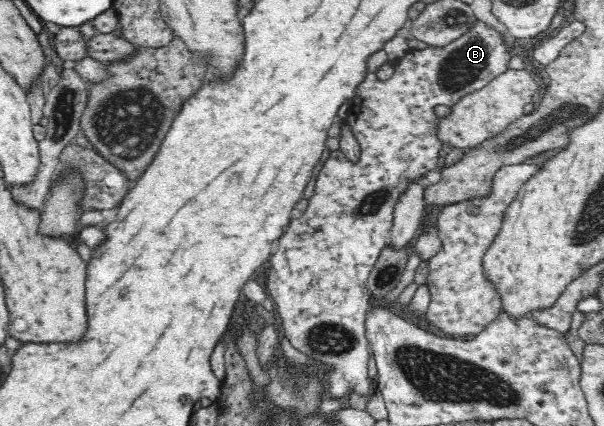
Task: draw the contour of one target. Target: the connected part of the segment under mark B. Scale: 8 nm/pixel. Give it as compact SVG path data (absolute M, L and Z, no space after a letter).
M477 18L474 21L474 24L471 25L471 27L462 36L459 36L456 40L450 41L446 46L429 46L426 49L415 48L413 50L409 50L404 57L394 61L393 75L391 75L391 78L387 79L387 81L379 82L374 79L374 76L369 72L367 78L363 81L363 84L358 86L356 97L349 101L350 108L344 120L344 122L351 127L354 137L359 143L360 152L358 160L356 162L352 162L340 149L331 152L317 178L314 195L308 200L309 206L307 207L307 210L301 217L293 218L288 225L287 231L284 231L284 234L278 239L278 249L274 254L271 254L271 257L269 258L271 268L267 275L267 294L276 303L275 310L278 313L279 319L282 319L281 335L285 335L291 346L299 351L299 353L303 353L303 355L307 355L308 357L306 365L303 365L302 367L295 366L297 374L302 374L303 376L317 375L318 379L322 382L323 399L347 400L351 393L355 393L355 395L359 395L359 397L365 397L365 401L367 401L367 403L371 400L374 390L374 382L367 374L367 367L369 367L369 359L371 359L371 356L364 326L367 310L369 310L371 300L373 300L370 291L366 288L368 275L370 274L372 267L375 265L381 250L389 242L395 205L397 204L397 201L399 201L399 197L403 195L402 193L407 187L407 183L416 180L419 176L422 176L428 171L437 169L437 155L439 155L439 149L441 149L443 144L439 142L439 138L437 138L437 134L435 134L435 122L437 115L433 113L433 107L435 107L435 105L451 107L451 105L455 105L455 103L457 103L463 95L471 93L471 91L477 91L477 89L483 89L483 87L488 85L493 79L495 79L495 77L509 71L510 59L513 59L515 55L518 55L518 51L515 50L515 46L511 44L511 42L507 42L504 37L504 34L495 29L495 27L492 27L485 21Z

